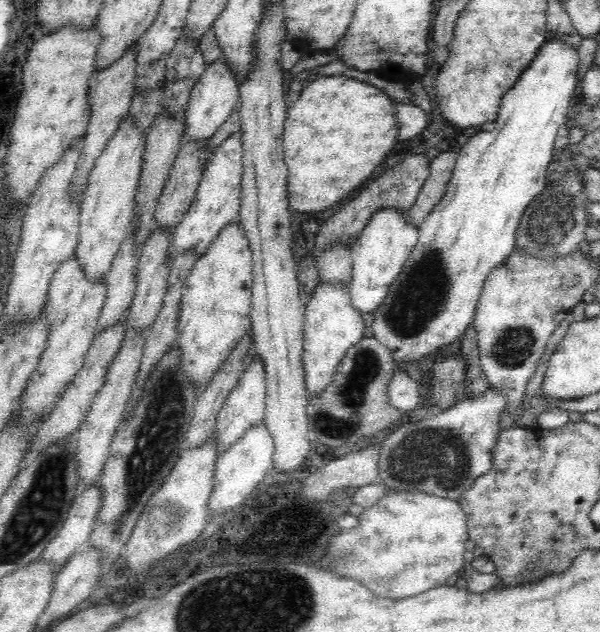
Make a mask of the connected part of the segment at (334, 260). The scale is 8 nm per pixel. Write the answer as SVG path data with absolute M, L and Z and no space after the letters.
M346 249L326 251L319 256L318 268L321 282L324 285L351 286L352 263Z

